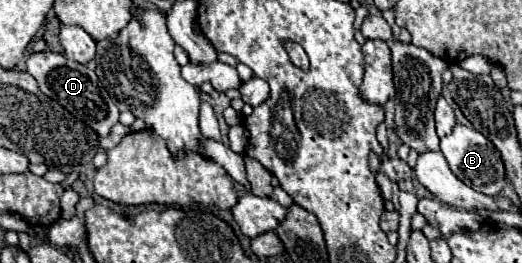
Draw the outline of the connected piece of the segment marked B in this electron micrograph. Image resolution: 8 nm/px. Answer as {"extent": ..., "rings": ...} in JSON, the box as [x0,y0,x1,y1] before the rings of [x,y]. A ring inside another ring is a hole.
{"extent":[440,125,506,197],"rings":[[[456,125],[450,135],[442,137],[440,149],[442,149],[452,173],[464,185],[468,185],[470,189],[474,189],[478,193],[484,193],[488,197],[494,197],[494,195],[498,195],[504,189],[506,173],[504,173],[504,163],[500,159],[500,153],[498,151],[494,153],[494,145],[490,143],[490,139],[486,139],[476,129],[466,127],[466,125]]]}

